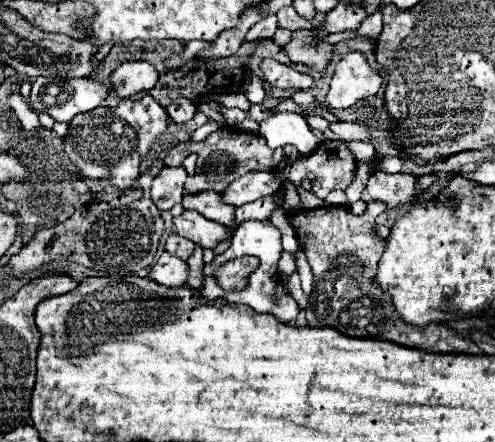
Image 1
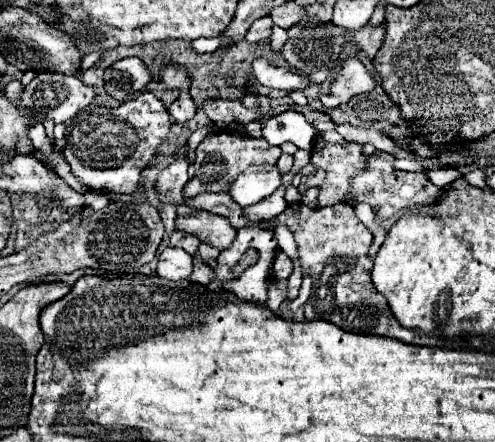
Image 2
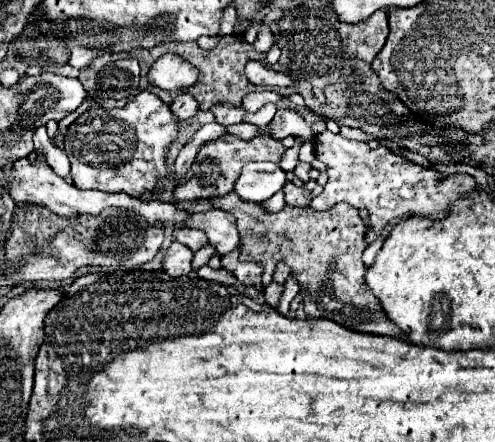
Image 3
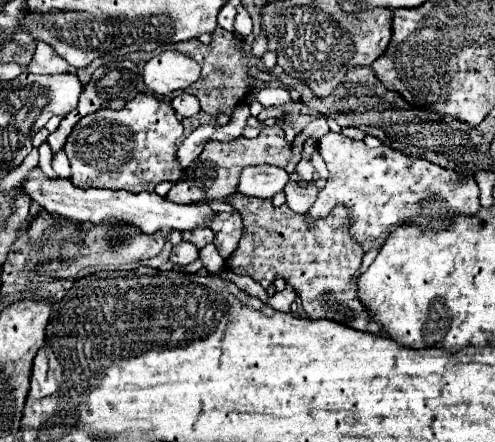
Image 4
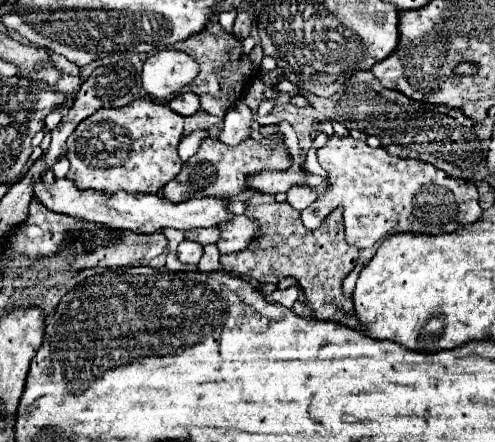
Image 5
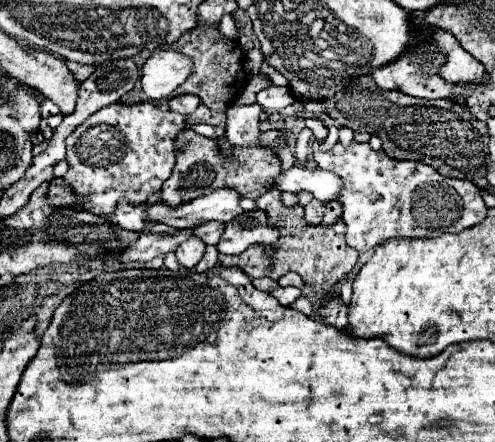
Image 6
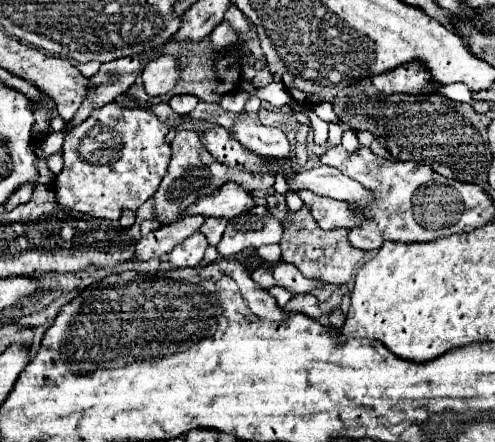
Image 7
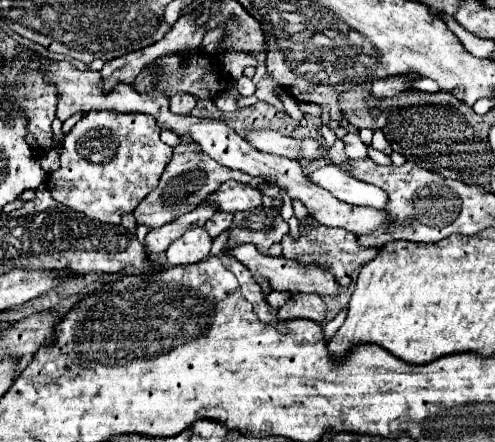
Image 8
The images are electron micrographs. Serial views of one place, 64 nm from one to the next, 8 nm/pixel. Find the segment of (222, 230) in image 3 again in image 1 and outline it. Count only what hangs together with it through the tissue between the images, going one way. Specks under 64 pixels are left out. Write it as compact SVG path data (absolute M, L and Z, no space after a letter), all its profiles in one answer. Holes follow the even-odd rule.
M186 210L174 218L174 232L196 242L202 248L214 248L228 236L228 226L208 220L196 210Z

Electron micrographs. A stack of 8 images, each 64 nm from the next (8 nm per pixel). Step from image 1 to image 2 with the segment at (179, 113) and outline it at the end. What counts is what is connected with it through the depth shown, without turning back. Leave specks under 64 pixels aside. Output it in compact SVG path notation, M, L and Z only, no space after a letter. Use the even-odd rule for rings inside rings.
M188 90L180 92L180 96L168 106L168 112L172 114L172 118L176 122L188 122L190 118L194 118L196 110L198 108L196 108L196 104L194 104L194 100L192 100L192 96L190 96Z

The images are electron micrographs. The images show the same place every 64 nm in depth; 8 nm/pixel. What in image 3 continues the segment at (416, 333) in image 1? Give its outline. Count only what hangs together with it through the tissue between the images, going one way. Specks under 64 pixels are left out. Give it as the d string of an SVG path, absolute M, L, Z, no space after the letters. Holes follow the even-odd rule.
M236 192L222 198L212 198L212 202L216 208L232 212L236 216L238 230L240 230L240 260L278 258L278 242L274 234L290 234L290 270L298 280L300 290L304 292L304 312L310 318L328 318L350 330L366 332L366 334L402 336L400 328L396 328L384 316L376 296L372 296L372 292L368 292L364 286L366 266L362 264L362 252L368 246L368 242L366 242L366 234L364 234L366 230L364 230L362 218L358 216L356 208L352 208L350 204L338 202L326 212L314 212L312 208L292 208L292 206L284 206L280 212L268 212L262 204L244 204L236 196Z

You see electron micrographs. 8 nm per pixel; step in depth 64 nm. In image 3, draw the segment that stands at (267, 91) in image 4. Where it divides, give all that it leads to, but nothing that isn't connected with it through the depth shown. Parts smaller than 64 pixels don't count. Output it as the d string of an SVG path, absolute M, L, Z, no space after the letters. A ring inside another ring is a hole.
M262 90L262 92L252 92L244 98L244 110L248 112L256 112L258 108L262 108L264 104L272 102L272 104L278 104L280 100L284 100L286 96L274 92L274 90Z

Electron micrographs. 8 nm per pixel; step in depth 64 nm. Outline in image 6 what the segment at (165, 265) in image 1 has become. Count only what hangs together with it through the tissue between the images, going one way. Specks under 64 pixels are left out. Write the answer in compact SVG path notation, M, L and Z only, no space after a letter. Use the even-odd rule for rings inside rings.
M190 236L186 242L182 242L176 250L176 260L182 268L188 268L192 270L204 256L204 250L206 250L206 244L198 238L198 236Z

